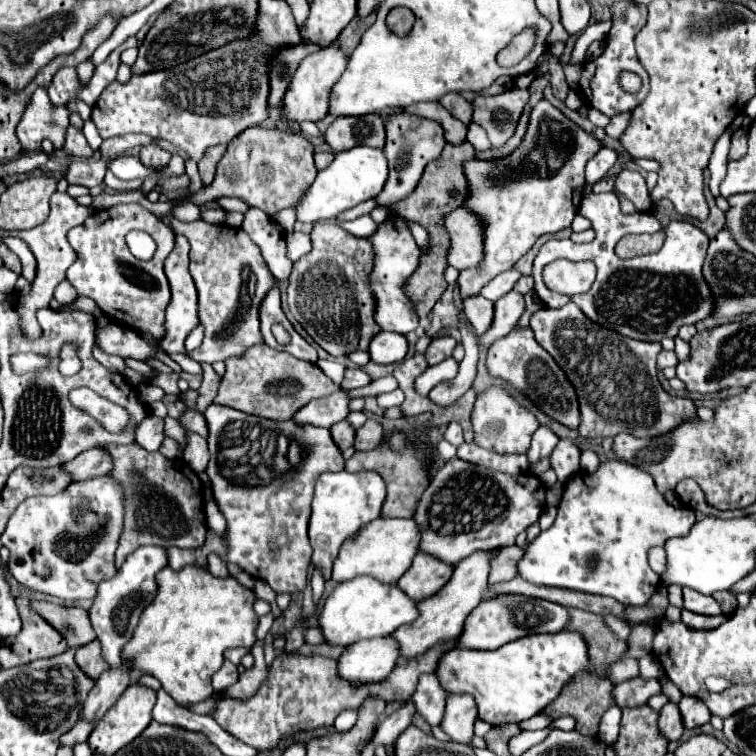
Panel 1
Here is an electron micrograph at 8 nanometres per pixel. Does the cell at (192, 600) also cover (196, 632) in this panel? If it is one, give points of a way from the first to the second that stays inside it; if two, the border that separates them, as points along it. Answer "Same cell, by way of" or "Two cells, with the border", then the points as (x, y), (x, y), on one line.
Same cell, by way of (193, 616)

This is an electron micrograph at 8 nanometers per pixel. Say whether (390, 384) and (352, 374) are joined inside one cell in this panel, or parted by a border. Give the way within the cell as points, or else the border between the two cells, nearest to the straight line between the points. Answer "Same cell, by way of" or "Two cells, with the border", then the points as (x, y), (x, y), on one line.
Two cells, with the border (343, 389), (362, 388), (363, 386), (368, 386), (372, 382), (372, 380)

